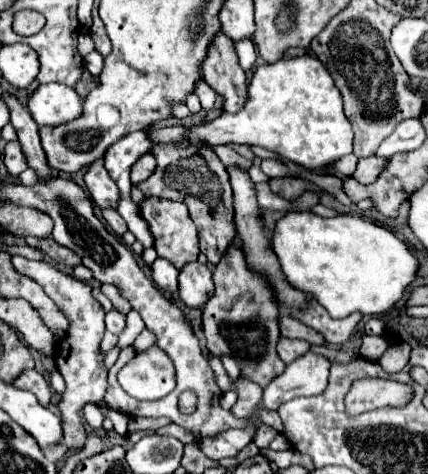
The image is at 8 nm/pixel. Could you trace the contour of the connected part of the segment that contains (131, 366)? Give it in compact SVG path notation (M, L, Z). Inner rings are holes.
M158 346L136 354L120 370L120 386L136 400L158 400L174 390L174 364Z

